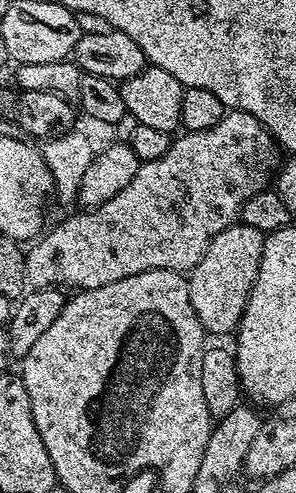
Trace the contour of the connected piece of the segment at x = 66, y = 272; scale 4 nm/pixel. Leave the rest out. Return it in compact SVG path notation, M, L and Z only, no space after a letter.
M227 110L225 117L216 121L212 129L179 134L171 142L168 153L156 157L156 161L142 163L136 177L132 177L116 197L104 201L99 207L79 210L79 215L70 215L50 232L47 230L33 244L35 247L25 252L27 284L31 288L74 287L70 289L87 291L152 269L193 271L211 241L224 229L235 226L246 202L271 186L280 167L278 153L278 140L247 111Z

